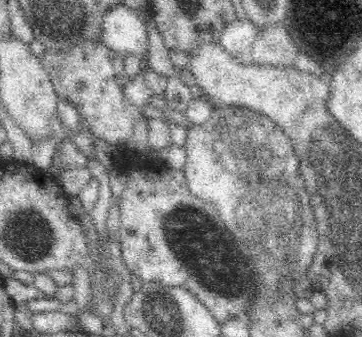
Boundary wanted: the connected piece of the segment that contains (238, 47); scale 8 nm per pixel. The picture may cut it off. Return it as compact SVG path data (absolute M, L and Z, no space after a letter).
M248 16L244 19L236 18L224 28L219 43L240 63L252 65L252 43L259 31L260 28L256 27L256 24Z

